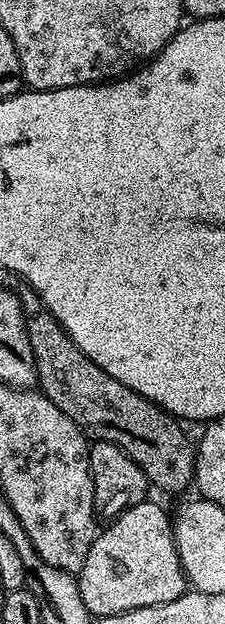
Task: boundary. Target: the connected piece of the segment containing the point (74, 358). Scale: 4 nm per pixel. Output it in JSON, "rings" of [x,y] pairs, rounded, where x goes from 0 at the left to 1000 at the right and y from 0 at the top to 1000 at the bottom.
{"rings":[[[151,463],[89,465],[93,490],[129,508],[138,563],[164,566],[164,603],[200,609],[200,635],[280,659],[413,707],[471,707],[529,718],[636,753],[684,785],[804,790],[867,771],[867,713],[822,696],[827,683],[764,662],[738,662],[649,636],[622,636],[582,620],[493,607],[476,595],[422,588],[369,563],[311,543],[280,524],[187,494]]]}

